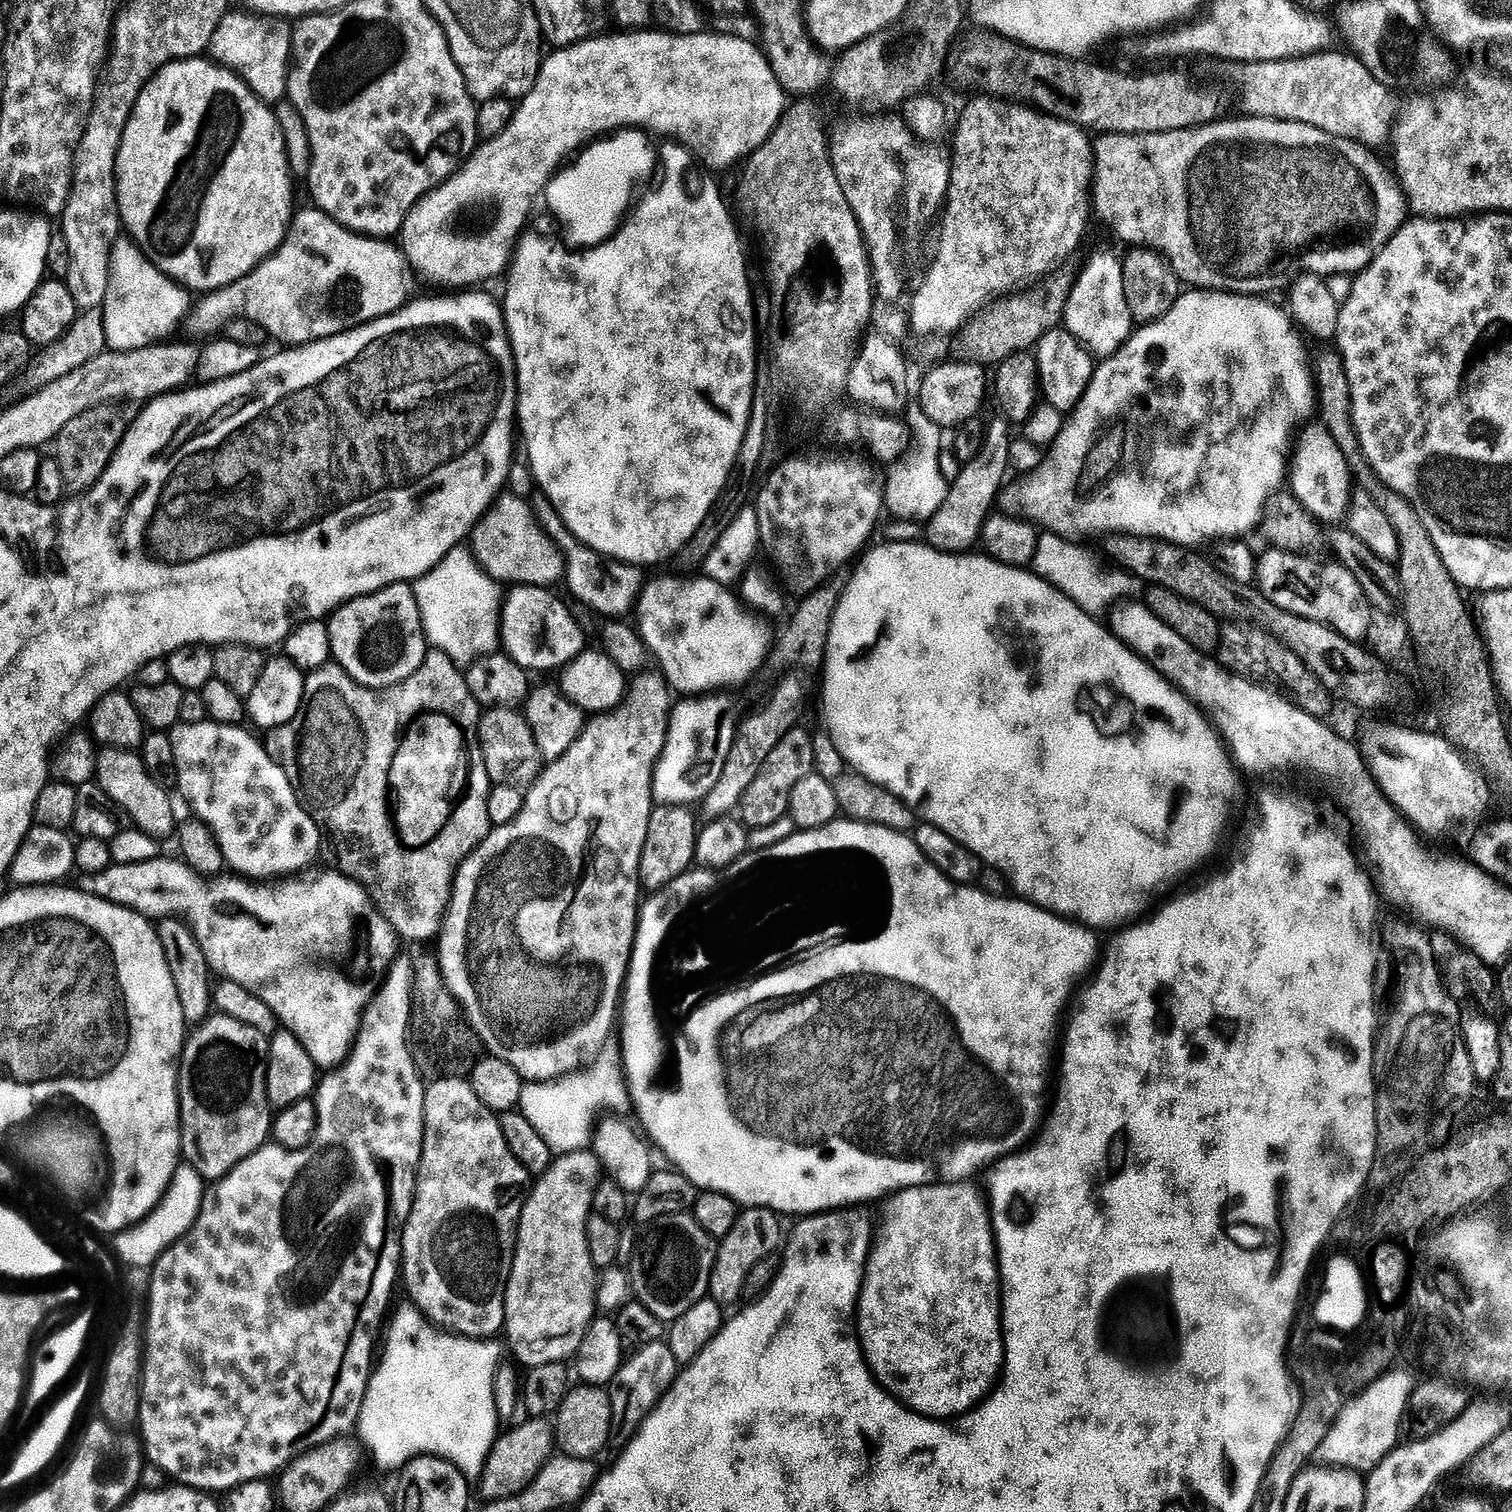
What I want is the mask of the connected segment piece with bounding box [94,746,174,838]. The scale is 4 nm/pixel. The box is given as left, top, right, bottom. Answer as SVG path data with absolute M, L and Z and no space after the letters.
M105 747L96 758L94 780L95 783L102 786L102 790L106 790L106 794L110 794L110 798L114 798L114 802L118 802L118 806L122 806L126 810L129 821L146 835L163 838L162 836L171 830L174 816L172 814L172 800L168 797L170 796L169 789L163 788L150 776L140 754L127 748Z

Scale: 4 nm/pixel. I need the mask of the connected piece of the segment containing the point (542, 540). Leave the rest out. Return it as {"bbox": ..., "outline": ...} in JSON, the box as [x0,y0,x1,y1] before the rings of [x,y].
{"bbox":[470,490,564,589],"outline":[[[511,490],[497,496],[492,507],[473,525],[470,551],[486,575],[504,586],[551,589],[556,586],[552,584],[564,580],[564,556],[559,546],[542,530],[531,503]]]}

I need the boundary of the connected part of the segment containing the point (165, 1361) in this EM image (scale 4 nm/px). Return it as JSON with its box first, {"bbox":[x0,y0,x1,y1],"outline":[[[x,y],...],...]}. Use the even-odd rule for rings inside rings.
{"bbox":[138,1108,388,1494],"outline":[[[316,1108],[314,1116],[316,1133],[309,1144],[300,1150],[302,1161],[298,1174],[296,1172],[296,1155],[293,1152],[288,1151],[287,1148],[283,1148],[281,1152],[266,1152],[263,1148],[259,1148],[250,1158],[246,1158],[248,1164],[244,1162],[244,1168],[240,1168],[240,1172],[236,1172],[236,1176],[233,1176],[231,1173],[226,1174],[205,1191],[204,1201],[194,1226],[177,1244],[172,1245],[168,1251],[160,1255],[155,1267],[151,1270],[150,1303],[146,1308],[146,1331],[143,1333],[145,1338],[145,1358],[140,1377],[140,1410],[138,1419],[140,1432],[138,1431],[138,1436],[142,1441],[143,1455],[148,1455],[146,1457],[147,1463],[160,1467],[173,1481],[189,1488],[199,1488],[209,1494],[224,1494],[231,1489],[237,1488],[239,1484],[245,1484],[251,1480],[272,1478],[272,1475],[275,1477],[277,1474],[283,1473],[284,1469],[288,1467],[294,1458],[293,1446],[296,1438],[300,1434],[304,1434],[312,1426],[312,1422],[316,1422],[320,1418],[320,1414],[324,1412],[326,1402],[330,1400],[330,1394],[334,1392],[332,1384],[338,1384],[338,1378],[342,1377],[342,1368],[345,1368],[348,1352],[351,1352],[352,1341],[356,1340],[357,1336],[357,1334],[350,1334],[352,1318],[340,1318],[342,1312],[336,1312],[336,1310],[334,1310],[334,1316],[328,1318],[328,1310],[330,1308],[328,1308],[328,1304],[324,1300],[308,1300],[308,1284],[336,1284],[338,1282],[336,1288],[344,1296],[350,1296],[350,1292],[352,1292],[350,1288],[356,1286],[356,1292],[360,1296],[360,1292],[368,1288],[370,1276],[376,1276],[376,1272],[380,1272],[380,1256],[384,1256],[384,1248],[388,1248],[388,1240],[380,1240],[380,1224],[376,1224],[376,1204],[380,1204],[380,1200],[372,1200],[372,1184],[366,1184],[368,1196],[364,1196],[366,1192],[364,1192],[362,1178],[344,1176],[342,1180],[338,1180],[340,1174],[354,1174],[352,1166],[336,1168],[336,1164],[338,1166],[340,1164],[348,1164],[344,1156],[360,1156],[360,1144],[356,1144],[356,1148],[348,1148],[348,1136],[352,1136],[352,1132],[344,1132],[344,1128],[340,1128],[340,1120],[336,1120],[336,1116],[340,1116],[340,1108],[328,1108],[328,1124],[324,1124],[324,1120],[320,1119],[321,1116],[324,1116],[324,1108]],[[280,1198],[285,1198],[284,1210],[290,1210],[290,1206],[302,1207],[306,1222],[311,1220],[312,1212],[330,1212],[344,1198],[366,1198],[370,1208],[372,1208],[372,1212],[368,1212],[366,1238],[364,1238],[362,1248],[358,1248],[358,1250],[354,1250],[350,1254],[344,1254],[342,1260],[334,1260],[334,1274],[332,1274],[332,1278],[308,1278],[308,1280],[282,1280],[282,1282],[276,1282],[276,1278],[272,1278],[272,1264],[286,1264],[286,1258],[290,1258],[290,1254],[292,1254],[290,1248],[284,1246],[284,1236],[288,1232],[282,1232]]]}

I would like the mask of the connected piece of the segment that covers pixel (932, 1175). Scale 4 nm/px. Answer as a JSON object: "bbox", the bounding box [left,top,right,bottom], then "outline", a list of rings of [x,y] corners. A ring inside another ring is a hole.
{"bbox":[618,818,1097,1217],"outline":[[[837,818],[821,828],[798,830],[790,838],[778,842],[778,846],[749,850],[727,868],[719,869],[715,875],[703,867],[693,867],[667,888],[653,891],[649,896],[652,897],[649,900],[647,897],[643,901],[638,917],[636,944],[632,948],[632,961],[628,967],[628,979],[622,993],[622,1019],[618,1024],[621,1048],[619,1051],[622,1053],[622,1067],[631,1107],[636,1107],[636,1112],[640,1115],[640,1124],[648,1131],[647,1139],[653,1145],[656,1143],[676,1163],[673,1165],[678,1171],[696,1184],[697,1189],[721,1192],[741,1206],[768,1208],[771,1212],[783,1214],[785,1217],[814,1216],[858,1206],[862,1204],[862,1200],[876,1200],[879,1196],[888,1198],[897,1192],[903,1192],[906,1188],[923,1188],[937,1182],[960,1182],[970,1178],[968,1176],[972,1175],[976,1168],[982,1165],[985,1167],[1009,1155],[1016,1146],[1012,1144],[1020,1140],[1019,1134],[1012,1128],[1022,1127],[1024,1120],[1030,1119],[1032,1111],[1036,1108],[1036,1095],[1040,1092],[1036,1084],[1043,1082],[1044,1071],[1048,1068],[1048,1043],[1052,1040],[1052,1031],[1056,1028],[1060,1007],[1067,1002],[1068,991],[1071,990],[1076,976],[1082,975],[1088,967],[1093,967],[1092,955],[1096,952],[1097,933],[1093,929],[1065,917],[1055,916],[1053,912],[1047,912],[1045,908],[1039,908],[1036,904],[1029,904],[1023,898],[988,896],[976,886],[957,886],[947,880],[926,859],[911,835],[873,824],[860,824],[857,820],[847,818]],[[1011,1088],[1014,1095],[1020,1096],[1021,1104],[1020,1112],[1014,1113],[1013,1116]]]}

